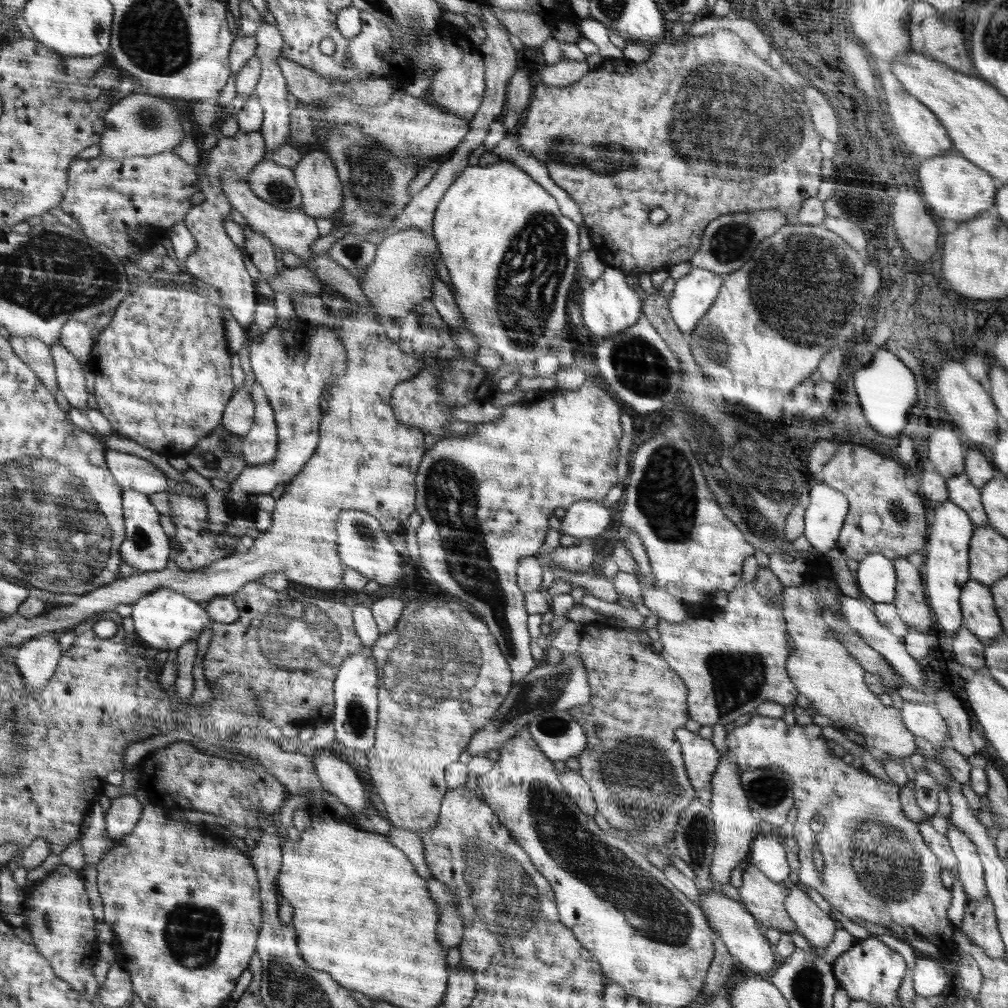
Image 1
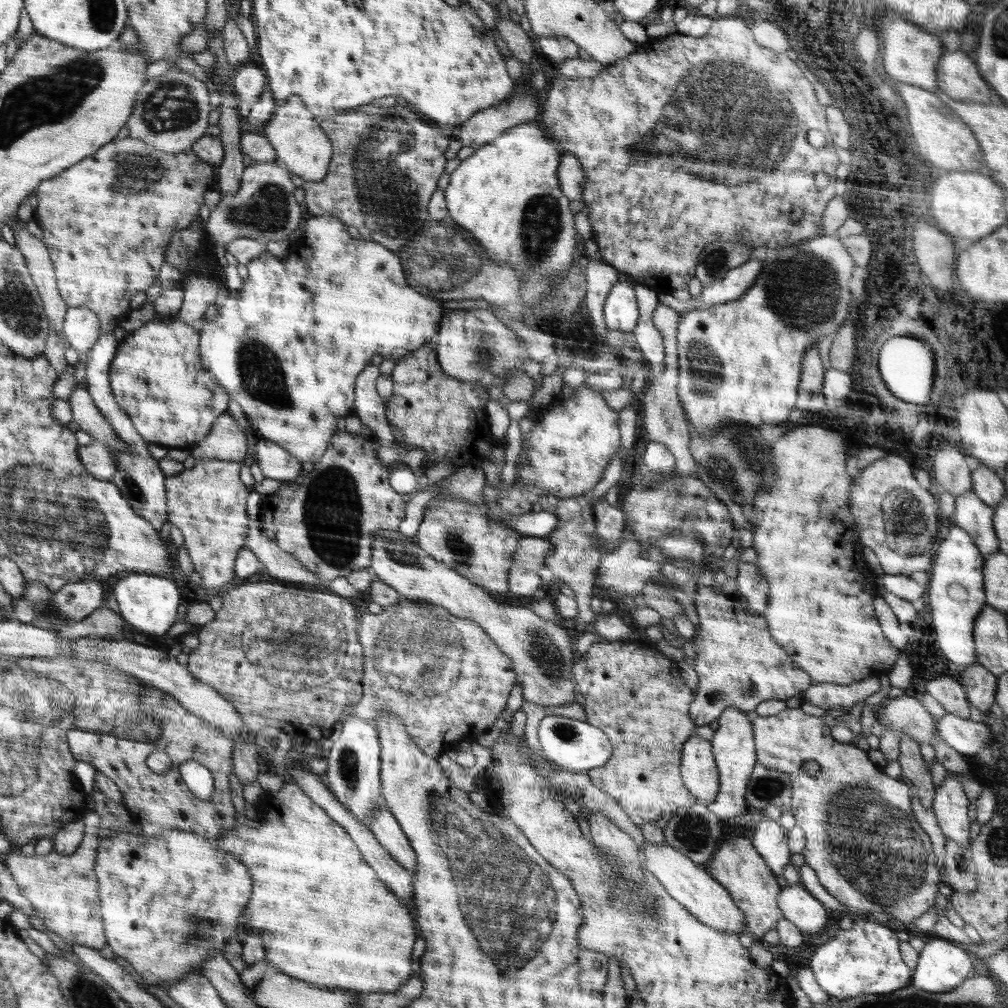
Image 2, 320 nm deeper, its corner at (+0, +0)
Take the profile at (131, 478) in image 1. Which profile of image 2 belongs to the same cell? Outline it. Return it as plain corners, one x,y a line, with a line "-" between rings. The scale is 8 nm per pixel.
92,442
88,446
81,446
77,450
82,465
86,466
89,474
98,481
110,481
116,472
116,457
108,446

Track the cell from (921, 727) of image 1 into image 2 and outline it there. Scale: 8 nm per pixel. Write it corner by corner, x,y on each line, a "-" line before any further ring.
946,713
936,721
937,731
954,750
965,757
976,755
980,748
990,748
990,727
982,721
972,721

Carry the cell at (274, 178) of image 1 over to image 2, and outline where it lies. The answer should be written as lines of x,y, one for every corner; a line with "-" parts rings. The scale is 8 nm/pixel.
256,161
243,170
238,192
234,196
221,196
206,222
213,242
228,244
237,238
252,238
266,245
270,240
285,241
303,224
306,212
296,202
295,184
289,170
275,161

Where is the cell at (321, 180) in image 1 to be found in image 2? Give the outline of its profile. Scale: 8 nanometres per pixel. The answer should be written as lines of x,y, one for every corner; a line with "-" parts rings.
290,97
286,102
277,105
273,118
264,124
264,136
276,149
277,159
289,171
297,174
304,181
320,182
329,172
330,158
333,157
333,146
326,138
326,132
314,120
310,111
300,97

